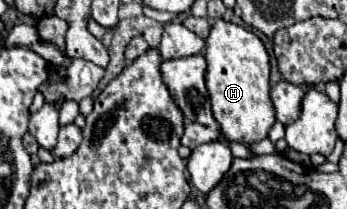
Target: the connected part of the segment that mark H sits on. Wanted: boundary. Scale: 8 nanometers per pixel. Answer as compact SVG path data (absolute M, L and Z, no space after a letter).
M216 19L210 37L206 39L204 57L208 63L206 87L210 93L212 115L218 121L222 135L230 143L236 141L244 145L266 139L276 117L270 101L270 57L260 37L244 27Z

